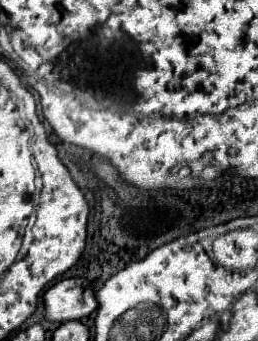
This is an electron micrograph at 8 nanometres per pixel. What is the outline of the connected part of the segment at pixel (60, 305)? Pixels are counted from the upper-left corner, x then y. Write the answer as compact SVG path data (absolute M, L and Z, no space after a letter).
M85 277L57 281L49 291L45 291L43 303L45 303L45 319L57 323L87 317L99 305L95 301L93 285Z

